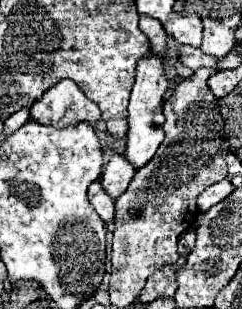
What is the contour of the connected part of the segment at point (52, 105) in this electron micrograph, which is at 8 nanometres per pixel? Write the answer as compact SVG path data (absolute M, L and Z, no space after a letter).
M61 80L53 90L47 90L47 94L35 102L31 108L31 118L39 124L57 128L79 122L89 122L95 126L101 118L101 110L75 86L75 82Z

